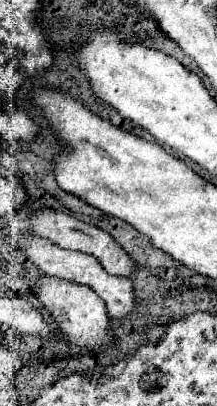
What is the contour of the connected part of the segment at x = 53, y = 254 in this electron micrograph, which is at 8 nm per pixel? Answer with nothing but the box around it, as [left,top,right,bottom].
[18,233,134,319]

